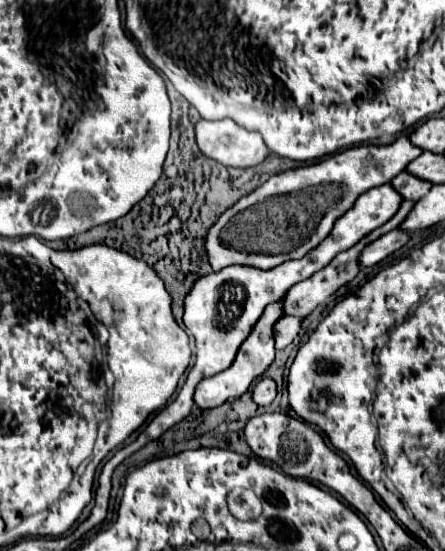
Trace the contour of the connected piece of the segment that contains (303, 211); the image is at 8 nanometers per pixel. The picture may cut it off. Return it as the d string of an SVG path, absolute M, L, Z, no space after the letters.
M403 135L391 145L351 147L313 165L301 165L273 175L221 213L221 219L209 227L205 251L213 271L229 265L273 269L289 259L303 257L329 235L337 217L351 209L361 193L389 183L419 153L423 151Z

